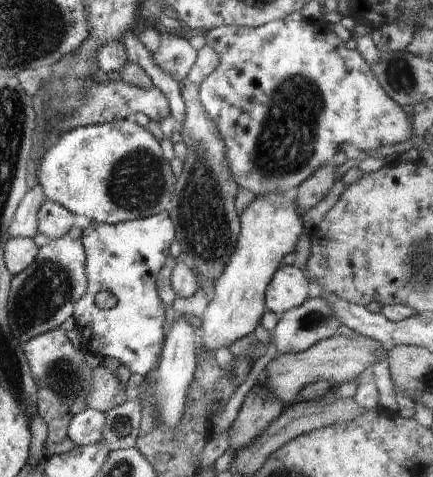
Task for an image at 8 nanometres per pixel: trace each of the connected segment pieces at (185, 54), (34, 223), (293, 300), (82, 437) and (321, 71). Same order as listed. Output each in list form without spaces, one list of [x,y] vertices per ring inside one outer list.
[[[162,32],[158,51],[152,54],[157,66],[180,83],[194,66],[197,50],[190,45],[188,37]]]
[[[39,184],[29,187],[9,224],[7,232],[10,237],[33,238],[39,234],[38,211],[44,200],[43,196],[44,191]]]
[[[282,264],[266,289],[266,310],[281,316],[287,310],[299,307],[310,298],[310,285],[305,271],[294,265]]]
[[[86,408],[72,417],[67,428],[68,436],[75,445],[91,445],[102,442],[105,413]]]
[[[304,18],[303,20],[270,21],[259,27],[247,28],[239,26],[222,25],[205,32],[206,44],[216,49],[220,55],[219,65],[199,84],[199,99],[206,114],[218,127],[222,140],[225,142],[226,156],[231,173],[234,175],[240,191],[244,188],[253,192],[256,197],[267,195],[272,191],[284,193],[294,186],[300,186],[314,171],[330,160],[335,152],[342,150],[342,144],[350,142],[358,150],[373,150],[380,146],[392,146],[408,140],[414,135],[412,123],[402,111],[402,107],[390,98],[378,79],[371,71],[371,66],[360,56],[356,49],[348,49],[340,37],[332,33],[331,26],[326,20],[315,21]]]

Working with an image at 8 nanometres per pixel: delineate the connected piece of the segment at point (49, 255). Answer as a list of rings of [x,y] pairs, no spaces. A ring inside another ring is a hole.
[[[69,236],[52,239],[49,244],[39,248],[36,258],[17,275],[12,277],[11,289],[7,298],[8,328],[18,343],[24,346],[31,338],[45,332],[58,329],[60,325],[73,315],[73,306],[84,296],[87,289],[85,271],[85,250],[81,239],[71,239]]]

